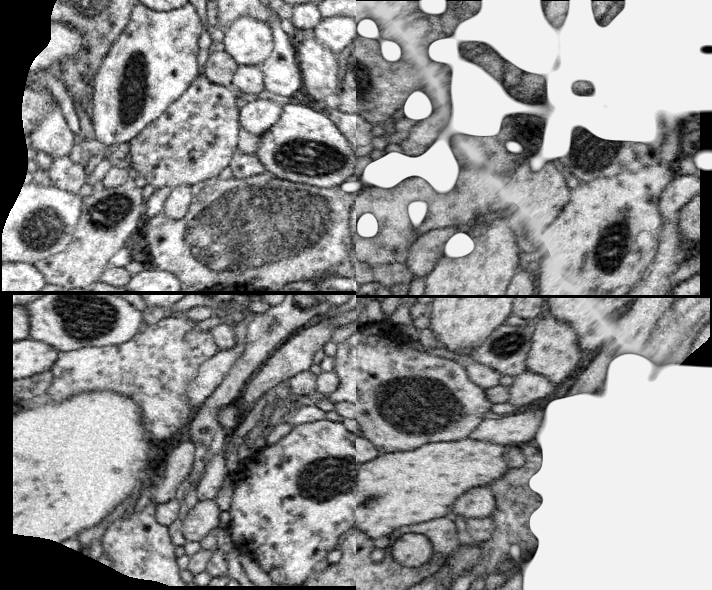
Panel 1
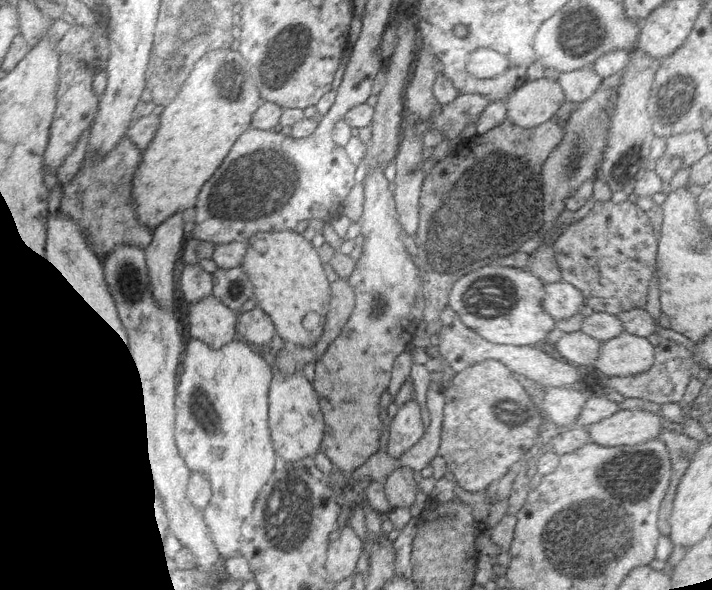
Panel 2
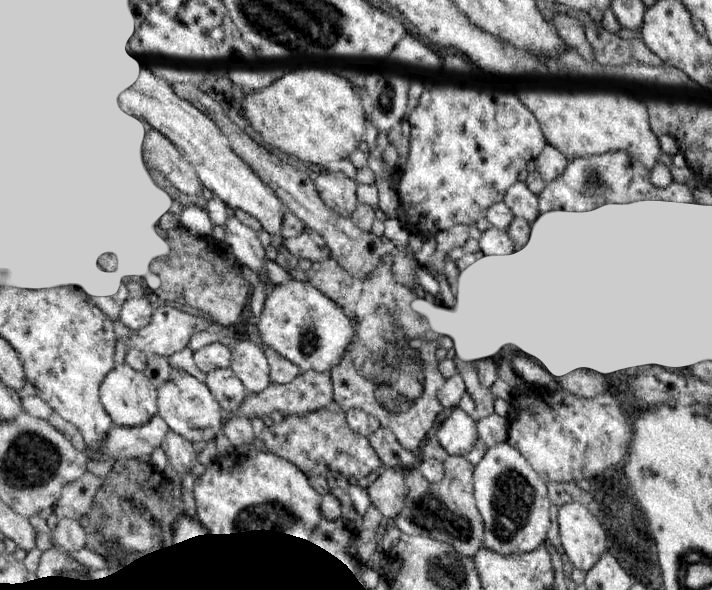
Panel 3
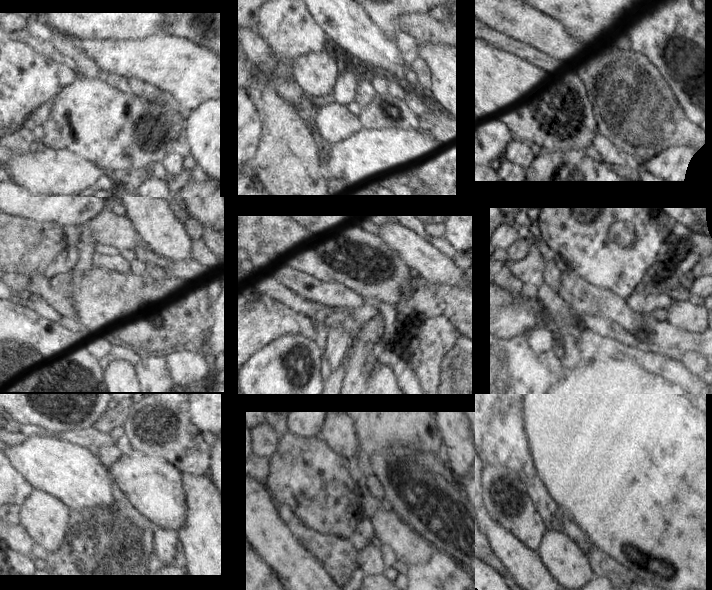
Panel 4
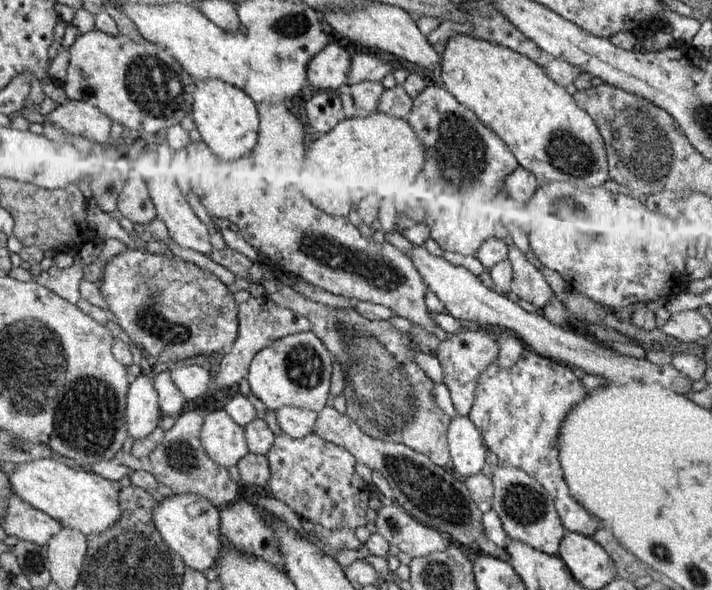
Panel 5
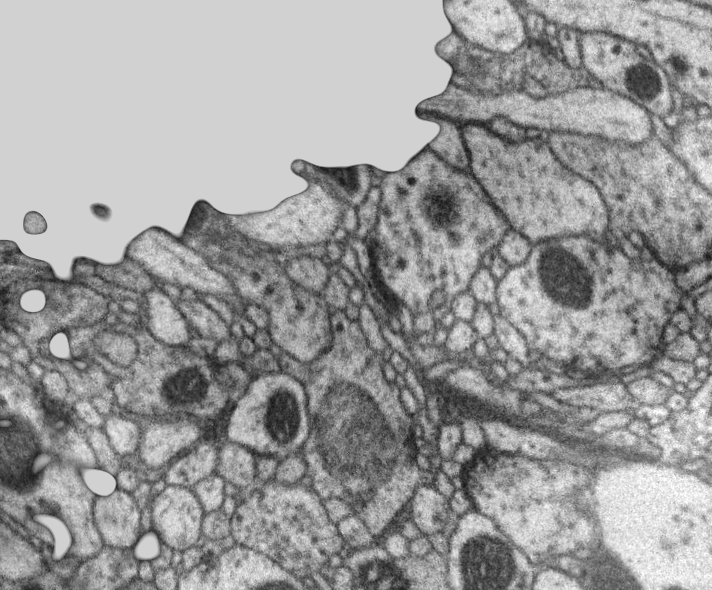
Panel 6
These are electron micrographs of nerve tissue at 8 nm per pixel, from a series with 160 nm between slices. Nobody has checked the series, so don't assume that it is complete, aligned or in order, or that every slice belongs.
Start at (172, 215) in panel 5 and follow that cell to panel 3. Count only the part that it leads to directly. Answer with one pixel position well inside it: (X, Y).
(243, 241)

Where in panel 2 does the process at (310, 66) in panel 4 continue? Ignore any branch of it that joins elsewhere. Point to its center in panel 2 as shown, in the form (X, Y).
(214, 321)

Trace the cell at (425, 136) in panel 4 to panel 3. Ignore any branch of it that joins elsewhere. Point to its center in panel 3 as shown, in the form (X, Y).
(315, 117)

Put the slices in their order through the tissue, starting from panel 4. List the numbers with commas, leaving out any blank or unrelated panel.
4, 5, 2, 1, 6, 3

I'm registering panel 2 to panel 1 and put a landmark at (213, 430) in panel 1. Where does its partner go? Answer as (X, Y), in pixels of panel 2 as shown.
(403, 13)

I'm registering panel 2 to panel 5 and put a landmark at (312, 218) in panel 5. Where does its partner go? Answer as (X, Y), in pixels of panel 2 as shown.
(349, 313)

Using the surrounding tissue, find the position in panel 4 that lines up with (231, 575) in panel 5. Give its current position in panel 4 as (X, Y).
(203, 547)

